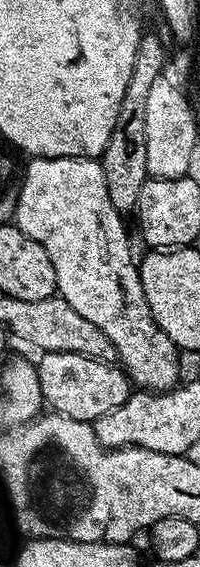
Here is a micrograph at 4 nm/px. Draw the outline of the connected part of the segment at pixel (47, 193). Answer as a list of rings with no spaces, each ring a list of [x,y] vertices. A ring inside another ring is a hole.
[[[41,157],[31,158],[29,162],[30,164],[26,167],[26,176],[22,179],[22,188],[18,191],[18,219],[16,219],[16,225],[25,235],[32,237],[32,241],[40,241],[40,245],[44,245],[48,257],[52,257],[52,269],[56,269],[56,281],[58,282],[57,294],[64,301],[68,301],[68,305],[72,305],[72,309],[76,309],[76,313],[80,313],[80,317],[92,321],[92,325],[96,325],[96,329],[100,329],[100,333],[104,333],[104,337],[108,337],[108,341],[112,341],[117,362],[125,368],[126,376],[130,378],[130,382],[135,388],[143,391],[174,390],[175,387],[179,386],[180,378],[178,379],[178,374],[182,371],[181,365],[178,364],[180,348],[159,329],[148,309],[148,301],[144,297],[144,289],[138,276],[136,255],[134,259],[133,253],[130,252],[130,239],[126,236],[126,227],[122,224],[124,215],[123,212],[114,208],[112,197],[108,197],[108,185],[104,181],[104,169],[101,162],[98,159],[44,159]]]

